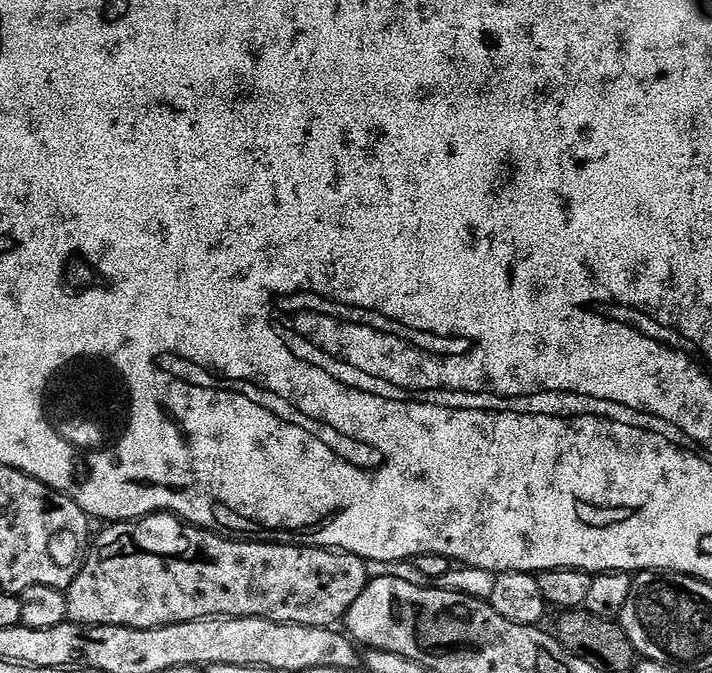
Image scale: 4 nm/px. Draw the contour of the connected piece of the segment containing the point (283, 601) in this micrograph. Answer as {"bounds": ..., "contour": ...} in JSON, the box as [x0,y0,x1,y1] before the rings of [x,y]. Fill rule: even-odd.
{"bounds":[66,519,370,628],"contour":[[[171,519],[148,520],[148,524],[136,524],[136,528],[124,528],[119,522],[113,523],[100,537],[95,537],[90,551],[84,561],[80,573],[66,590],[68,597],[68,620],[80,625],[108,625],[126,628],[158,628],[194,622],[209,618],[235,618],[238,616],[257,616],[263,620],[273,620],[279,624],[297,624],[298,626],[318,626],[331,628],[339,625],[347,617],[350,606],[358,602],[358,594],[366,590],[370,579],[370,568],[361,556],[349,552],[329,550],[327,548],[306,548],[298,544],[279,544],[277,548],[247,548],[245,544],[224,544],[220,540],[212,540],[212,536],[204,536],[204,532],[192,532],[181,521]]]}

